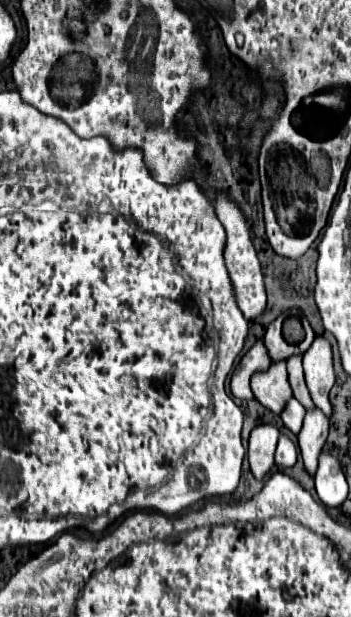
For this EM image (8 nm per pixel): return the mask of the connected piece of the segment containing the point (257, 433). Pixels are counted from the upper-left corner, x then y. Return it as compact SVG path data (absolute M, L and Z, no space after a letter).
M258 425L250 435L248 461L250 461L250 471L258 481L262 481L274 467L274 451L278 437L280 433L272 425Z

